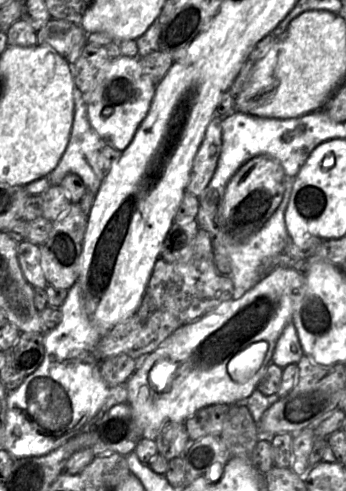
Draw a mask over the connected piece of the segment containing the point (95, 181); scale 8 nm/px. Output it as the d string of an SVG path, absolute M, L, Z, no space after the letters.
M74 86L74 93L74 121L69 144L58 165L49 174L48 177L42 177L25 185L25 188L30 195L42 194L49 187L50 184L60 185L63 178L69 173L79 175L84 181L86 188L94 194L98 192L104 180L106 173L99 166L99 153L104 144L90 125L87 115L87 104L85 102L85 95L80 92L76 86Z

